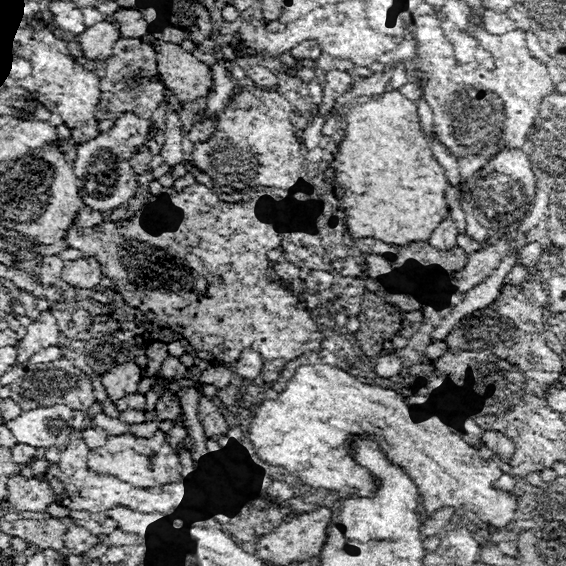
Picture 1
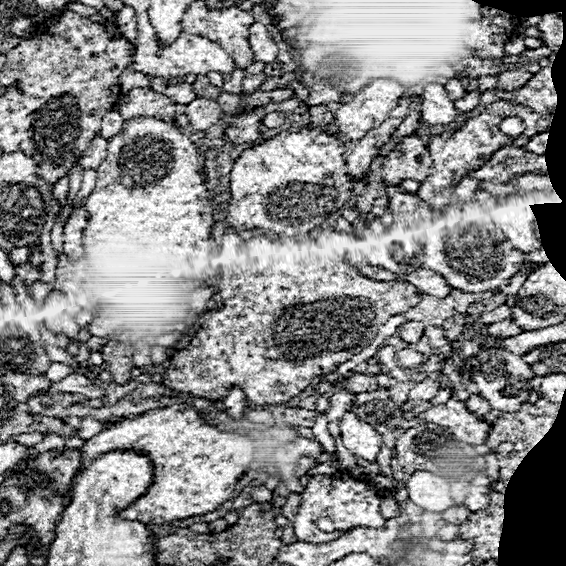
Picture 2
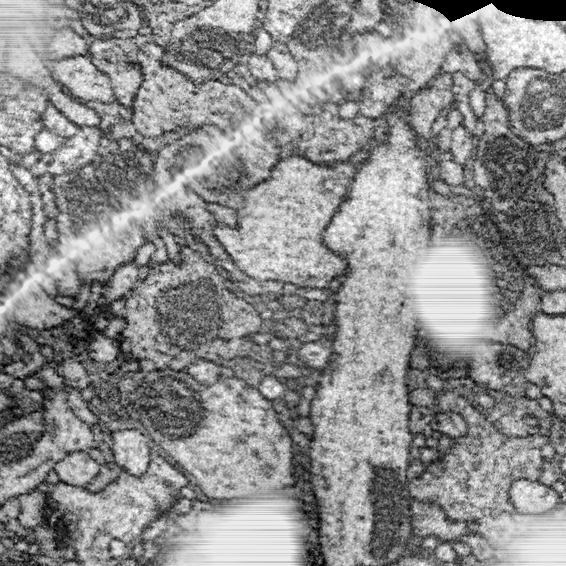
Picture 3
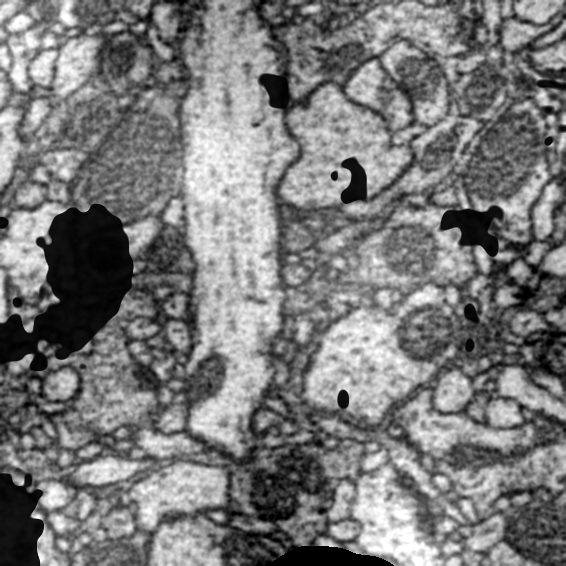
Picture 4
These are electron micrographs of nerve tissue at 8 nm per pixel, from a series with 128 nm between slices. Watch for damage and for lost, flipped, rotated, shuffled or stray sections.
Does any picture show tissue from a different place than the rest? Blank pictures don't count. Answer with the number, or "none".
none

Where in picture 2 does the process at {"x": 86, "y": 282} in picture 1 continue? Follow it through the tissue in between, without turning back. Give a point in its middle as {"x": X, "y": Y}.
{"x": 410, "y": 332}

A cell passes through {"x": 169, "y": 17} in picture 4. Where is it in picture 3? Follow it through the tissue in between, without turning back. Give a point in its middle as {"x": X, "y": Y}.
{"x": 462, "y": 148}

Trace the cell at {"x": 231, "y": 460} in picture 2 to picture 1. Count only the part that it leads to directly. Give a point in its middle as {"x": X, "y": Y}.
{"x": 307, "y": 430}

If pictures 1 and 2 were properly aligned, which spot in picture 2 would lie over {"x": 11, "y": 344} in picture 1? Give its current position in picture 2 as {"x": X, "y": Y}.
{"x": 473, "y": 410}

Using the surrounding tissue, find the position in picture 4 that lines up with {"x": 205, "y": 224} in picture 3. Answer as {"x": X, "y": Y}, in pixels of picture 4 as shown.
{"x": 407, "y": 154}

